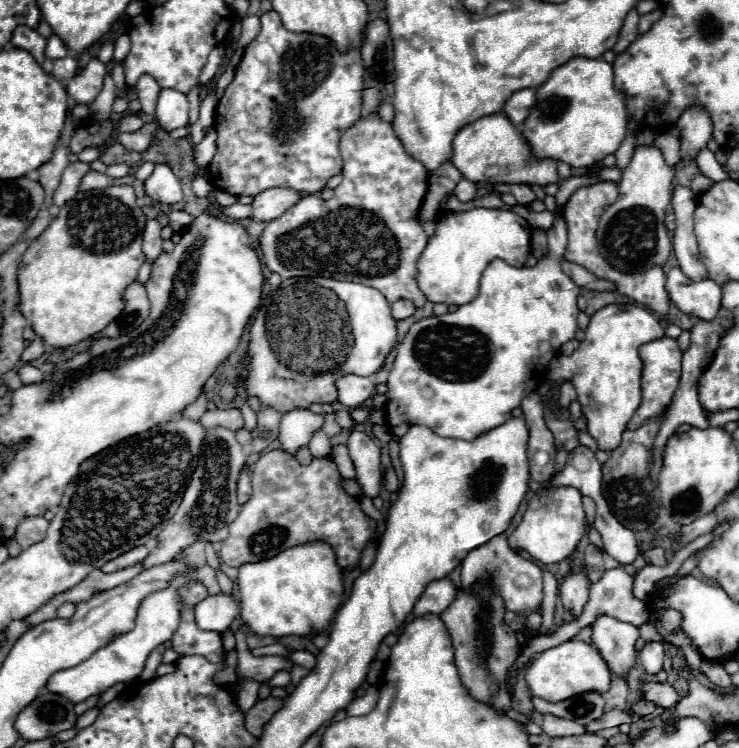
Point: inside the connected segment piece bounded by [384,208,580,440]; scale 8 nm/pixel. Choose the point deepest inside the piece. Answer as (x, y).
(461, 374)

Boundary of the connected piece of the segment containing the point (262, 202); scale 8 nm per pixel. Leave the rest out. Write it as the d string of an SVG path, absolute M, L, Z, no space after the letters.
M270 188L254 196L252 202L252 220L270 222L282 216L292 204L300 200L300 194L292 188Z

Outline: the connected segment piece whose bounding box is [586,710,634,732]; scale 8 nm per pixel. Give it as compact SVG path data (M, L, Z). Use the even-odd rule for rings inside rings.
M610 710L610 712L604 712L604 716L602 716L600 720L594 720L592 724L588 724L588 726L586 726L586 730L588 730L588 732L596 732L596 730L600 730L600 728L620 726L620 724L624 724L624 722L632 724L632 722L634 722L632 714L622 712L622 710Z

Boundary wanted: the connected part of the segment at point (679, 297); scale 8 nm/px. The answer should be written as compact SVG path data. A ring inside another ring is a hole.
M672 268L666 276L666 290L670 292L670 300L684 314L692 314L692 316L702 318L702 320L714 320L718 310L720 310L722 290L714 282L714 292L710 294L710 300L708 300L710 288L704 288L704 284L710 284L710 282L696 284L690 278L686 278L680 268Z

